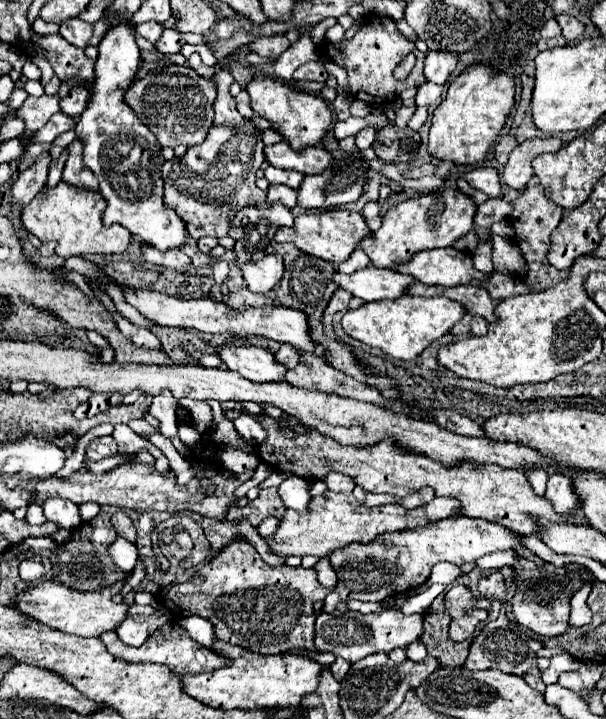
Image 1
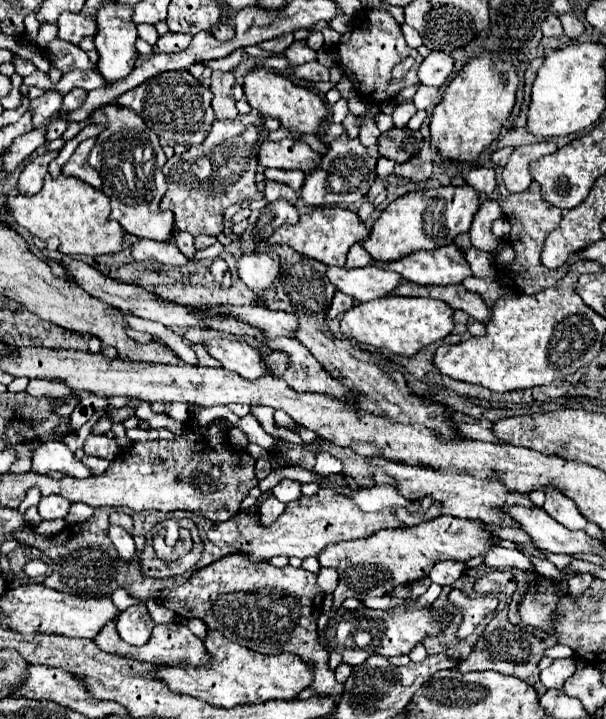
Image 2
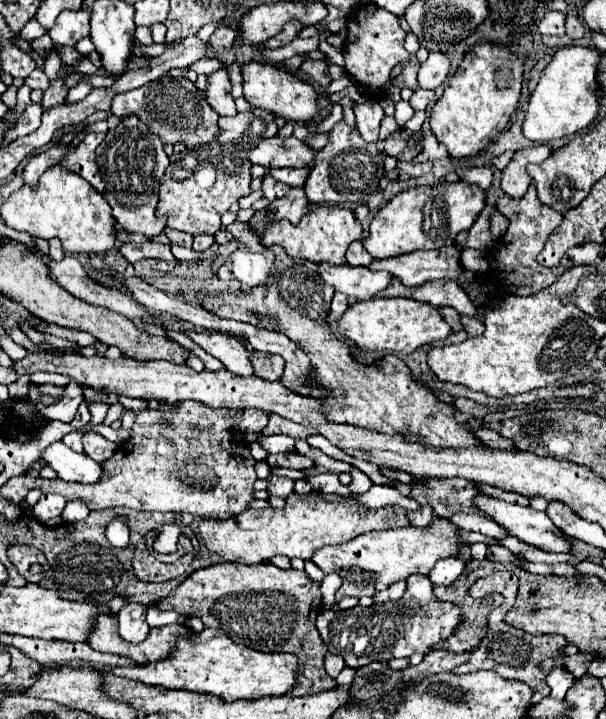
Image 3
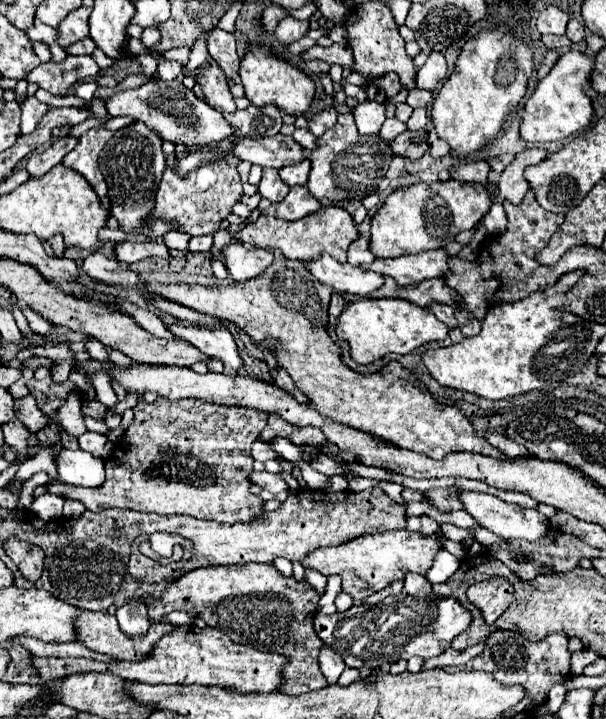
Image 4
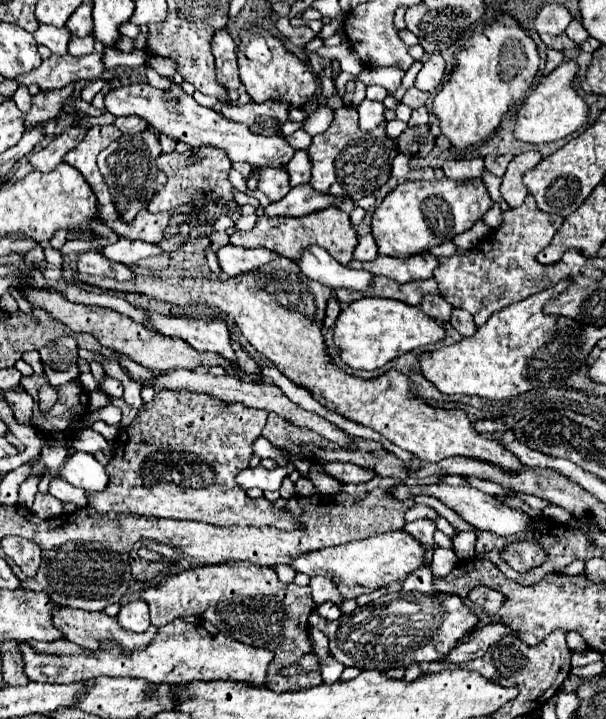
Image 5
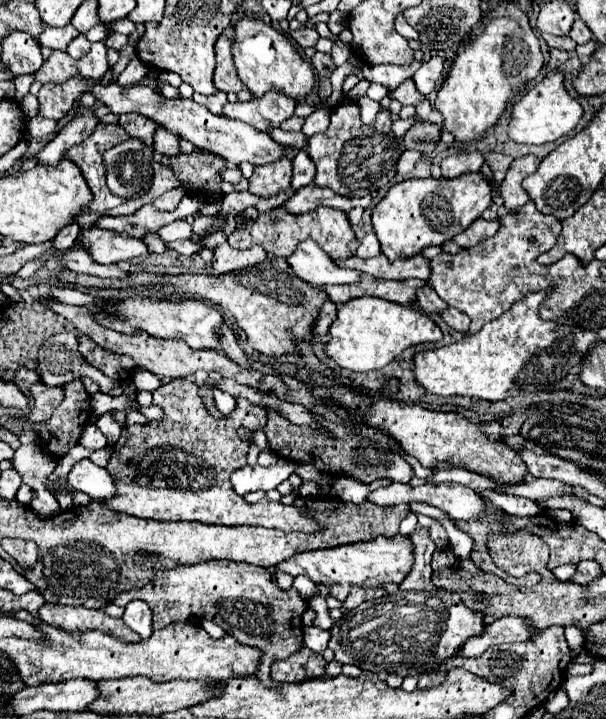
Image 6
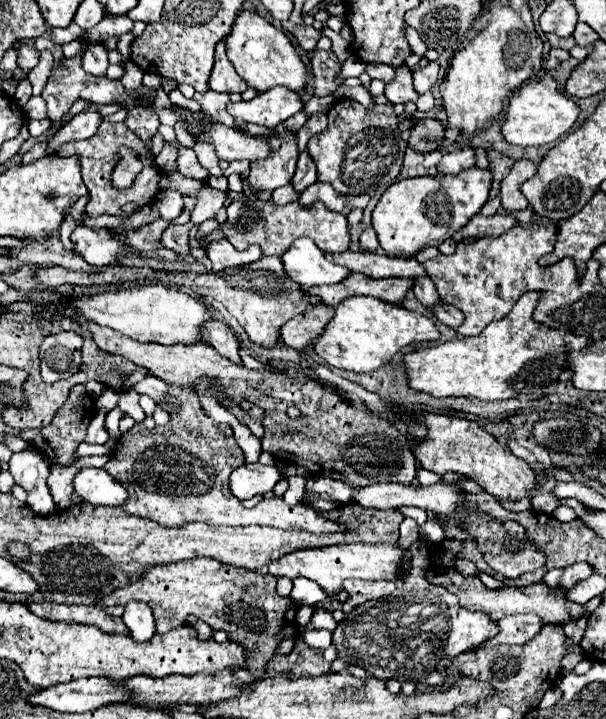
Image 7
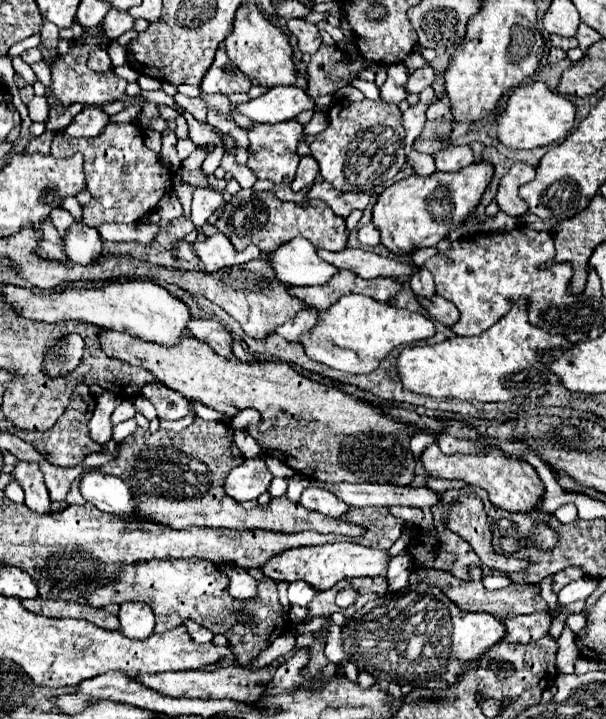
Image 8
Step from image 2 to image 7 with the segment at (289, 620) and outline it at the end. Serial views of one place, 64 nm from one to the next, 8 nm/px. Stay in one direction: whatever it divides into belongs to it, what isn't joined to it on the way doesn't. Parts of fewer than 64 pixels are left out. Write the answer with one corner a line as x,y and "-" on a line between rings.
212,558
148,566
148,570
136,582
128,582
124,588
116,588
116,592
104,596
100,604
126,606
128,600
142,600
154,610
156,632
160,634
182,626
188,616
204,620
212,630
226,630
228,640
240,644
246,650
244,666
252,674
266,672
266,664
270,658
274,658
282,638
298,636
296,606
290,598
278,596
274,576
232,568

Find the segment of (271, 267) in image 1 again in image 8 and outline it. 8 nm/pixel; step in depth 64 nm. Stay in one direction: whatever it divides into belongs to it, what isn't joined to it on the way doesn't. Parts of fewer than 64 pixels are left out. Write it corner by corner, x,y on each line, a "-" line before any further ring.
220,232
206,236
206,240
202,240
202,242
196,240
192,244
192,252
204,264
204,272
216,272
226,266
236,266
236,264
250,262
254,258
260,258
260,250
256,246
248,246
246,250
238,252
230,244
230,240
226,240

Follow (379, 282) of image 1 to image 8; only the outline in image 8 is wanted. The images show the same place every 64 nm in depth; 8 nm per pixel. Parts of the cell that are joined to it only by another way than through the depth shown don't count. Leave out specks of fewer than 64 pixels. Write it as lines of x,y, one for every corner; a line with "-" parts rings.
294,238
276,252
266,254
266,258
276,272
276,280
288,286
324,284
338,272
338,268
318,258
316,248
306,238

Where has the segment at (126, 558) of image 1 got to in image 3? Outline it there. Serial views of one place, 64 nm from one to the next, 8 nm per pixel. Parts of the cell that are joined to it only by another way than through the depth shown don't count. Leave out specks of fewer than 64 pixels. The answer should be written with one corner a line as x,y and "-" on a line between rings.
114,520
108,524
106,528
106,538
114,544
114,546
128,546
130,542
130,532
128,532
128,526
120,520

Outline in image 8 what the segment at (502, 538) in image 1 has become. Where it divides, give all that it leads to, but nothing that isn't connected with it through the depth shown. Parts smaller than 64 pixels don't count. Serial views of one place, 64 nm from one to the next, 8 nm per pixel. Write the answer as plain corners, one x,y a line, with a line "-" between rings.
334,542
334,544
324,544
324,546
300,546
300,548
288,548
272,560
268,560
260,570
264,576
272,578
274,582
294,582
294,580
304,580
316,590
328,590
336,582
346,580
346,578
356,578
356,576
386,576
390,558
386,556
384,550
374,550
366,548
354,542

